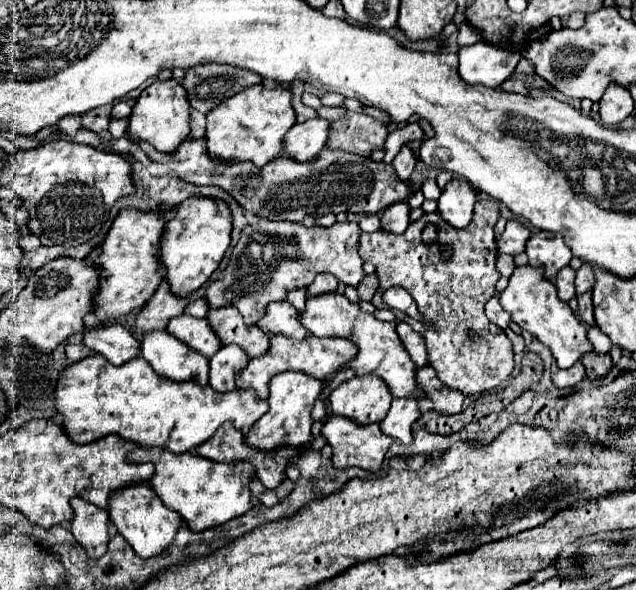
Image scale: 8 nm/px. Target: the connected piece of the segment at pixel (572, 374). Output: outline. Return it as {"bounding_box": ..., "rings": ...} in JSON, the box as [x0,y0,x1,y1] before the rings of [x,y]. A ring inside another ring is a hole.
{"bounding_box":[552,361,584,389],"rings":[[[578,361],[576,365],[572,365],[570,369],[558,369],[556,365],[552,365],[552,383],[554,383],[558,389],[574,387],[574,385],[580,383],[582,379],[584,379],[584,367],[582,367],[580,361]]]}

